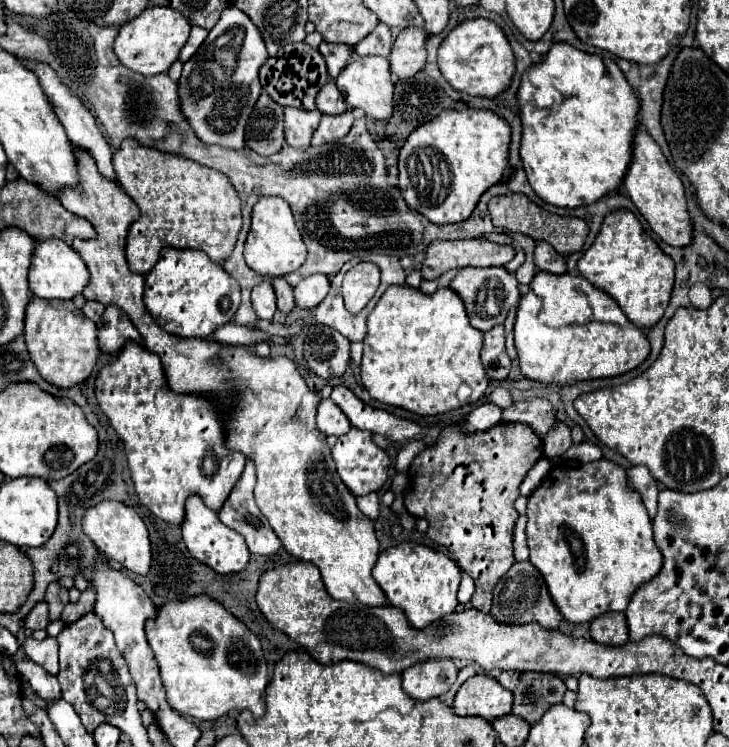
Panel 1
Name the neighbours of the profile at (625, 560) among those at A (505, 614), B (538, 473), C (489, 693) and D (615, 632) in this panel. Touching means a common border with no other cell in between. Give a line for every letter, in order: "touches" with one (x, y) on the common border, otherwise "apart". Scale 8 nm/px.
A: touches (547, 588)
B: touches (541, 482)
C: apart
D: touches (606, 612)

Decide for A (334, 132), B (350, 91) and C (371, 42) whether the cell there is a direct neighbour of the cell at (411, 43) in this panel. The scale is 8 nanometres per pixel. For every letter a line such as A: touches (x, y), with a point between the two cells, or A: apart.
A: apart
B: touches (389, 68)
C: touches (391, 46)

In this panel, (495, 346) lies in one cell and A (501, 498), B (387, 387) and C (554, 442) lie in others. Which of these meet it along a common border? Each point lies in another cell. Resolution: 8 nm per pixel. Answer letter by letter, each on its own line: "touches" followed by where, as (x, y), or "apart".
A: apart
B: touches (481, 360)
C: apart

